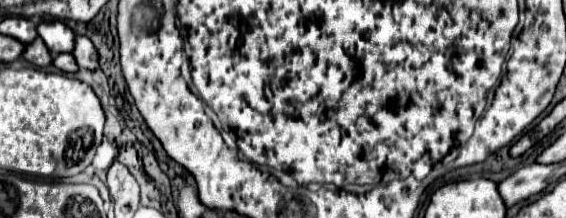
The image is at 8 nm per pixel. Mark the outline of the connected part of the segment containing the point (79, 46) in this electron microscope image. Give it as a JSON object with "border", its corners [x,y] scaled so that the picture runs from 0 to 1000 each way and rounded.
{"border":[[[136,165],[133,174],[129,257],[133,257],[140,312],[154,312],[154,321],[171,321],[175,312],[175,248],[171,248],[164,193],[154,165]]]}

